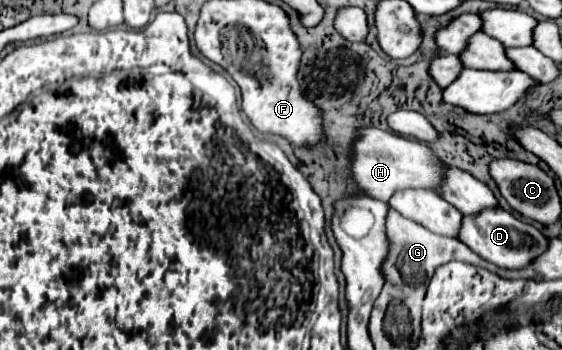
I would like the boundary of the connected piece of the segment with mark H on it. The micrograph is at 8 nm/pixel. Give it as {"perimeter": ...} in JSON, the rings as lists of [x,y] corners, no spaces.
{"perimeter":[[[365,127],[355,143],[353,175],[359,189],[373,199],[389,201],[389,197],[401,189],[437,189],[445,181],[445,171],[447,165],[431,151],[429,145],[381,131],[377,127]]]}

